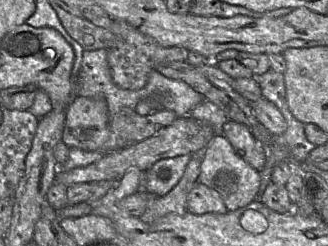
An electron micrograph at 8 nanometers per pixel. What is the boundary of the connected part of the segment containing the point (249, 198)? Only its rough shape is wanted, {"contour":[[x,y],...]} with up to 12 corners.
{"contour":[[224,135],[202,151],[197,182],[228,211],[259,199],[260,171]]}

